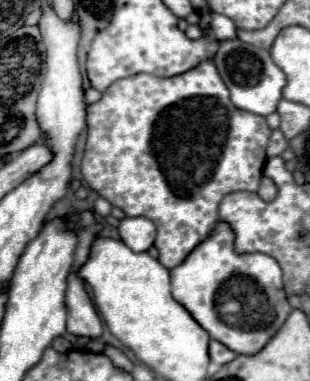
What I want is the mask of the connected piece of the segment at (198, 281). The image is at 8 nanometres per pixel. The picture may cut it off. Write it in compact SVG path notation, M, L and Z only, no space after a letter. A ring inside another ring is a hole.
M219 222L213 234L199 244L181 266L175 266L171 270L171 286L173 286L173 296L187 312L193 316L193 320L217 342L225 344L229 350L235 354L245 354L253 356L279 332L279 328L285 324L287 316L291 314L291 306L285 298L283 284L281 284L281 268L275 258L267 254L245 254L239 256L233 252L233 232L227 224Z

